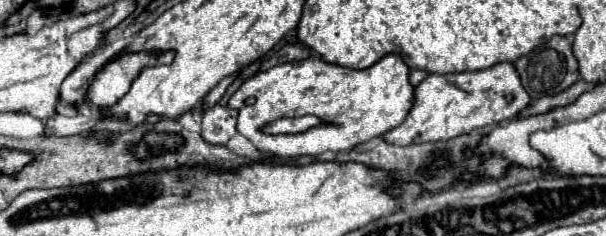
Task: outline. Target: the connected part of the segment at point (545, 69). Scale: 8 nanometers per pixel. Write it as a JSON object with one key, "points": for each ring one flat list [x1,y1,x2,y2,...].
{"points":[[562,35,552,37,542,47,538,47,538,49,530,51,528,55,520,57,514,63,514,67,518,69,518,73,522,77,522,85,528,91,528,95,532,97,532,101,536,101,536,99,540,99,544,95,556,95,556,93,568,89,580,77,578,61,576,61,574,53,572,53,572,43]]}

